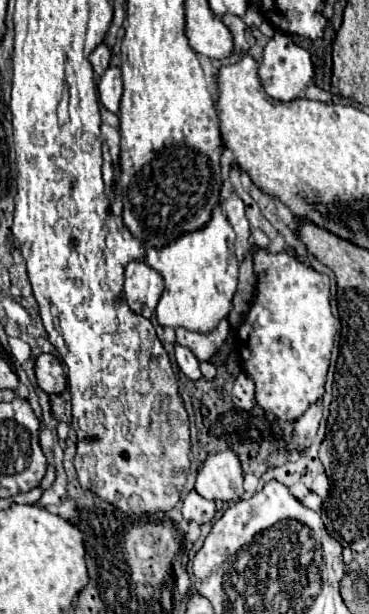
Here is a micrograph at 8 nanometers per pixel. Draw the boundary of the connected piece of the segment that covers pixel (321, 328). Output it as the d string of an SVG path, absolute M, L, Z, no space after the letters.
M253 247L251 257L253 271L257 275L257 295L239 327L239 339L243 347L249 349L245 373L255 381L255 399L265 411L271 411L279 419L295 421L307 411L311 403L319 401L325 391L325 379L336 335L335 318L329 305L329 277L317 273L313 267L303 265L287 251L271 253L267 247Z

